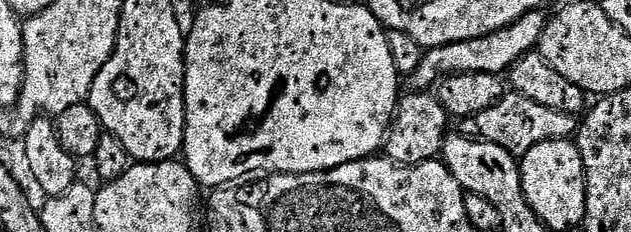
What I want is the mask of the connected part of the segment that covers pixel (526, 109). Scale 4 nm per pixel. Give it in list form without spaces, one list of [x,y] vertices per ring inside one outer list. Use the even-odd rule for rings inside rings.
[[[507,94],[486,110],[480,110],[475,116],[465,117],[461,124],[461,131],[465,135],[504,146],[504,150],[511,152],[515,158],[521,158],[540,142],[573,137],[577,133],[579,121],[569,112],[557,112],[548,106],[540,106],[540,102],[532,102],[532,98]]]

